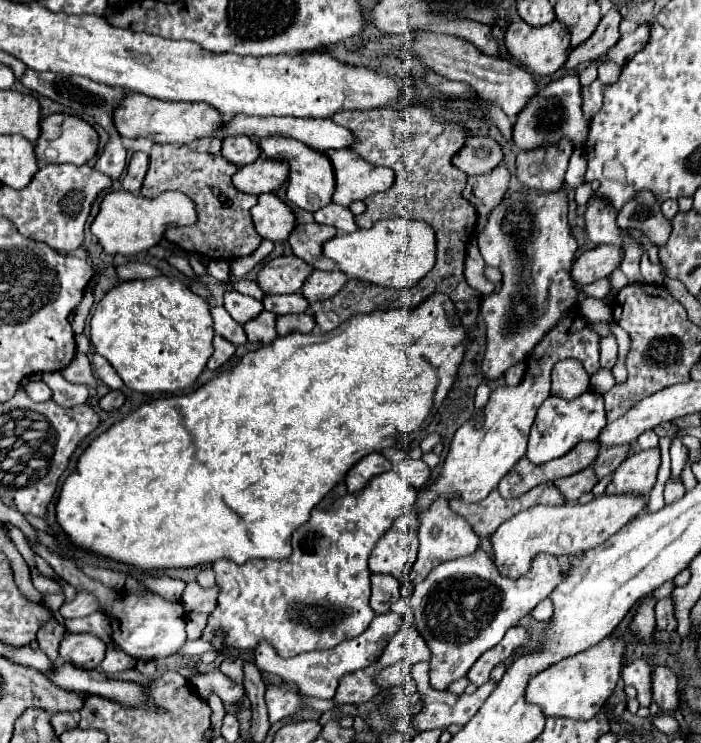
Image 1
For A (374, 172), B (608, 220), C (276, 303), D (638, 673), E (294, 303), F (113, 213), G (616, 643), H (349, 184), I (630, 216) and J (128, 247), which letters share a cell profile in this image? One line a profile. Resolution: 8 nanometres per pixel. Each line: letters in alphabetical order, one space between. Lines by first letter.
A H
B
C E
D
F J
G
I

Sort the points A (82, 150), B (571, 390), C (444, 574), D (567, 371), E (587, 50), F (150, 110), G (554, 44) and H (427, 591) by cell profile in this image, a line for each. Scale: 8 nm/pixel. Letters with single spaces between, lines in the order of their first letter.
A
B D
C H
E
F
G

